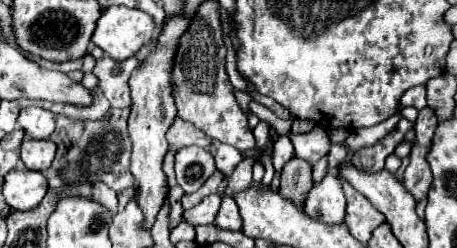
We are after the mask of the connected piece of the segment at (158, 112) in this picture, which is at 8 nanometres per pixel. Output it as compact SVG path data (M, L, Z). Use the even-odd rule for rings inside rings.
M173 17L167 19L159 37L157 45L151 49L143 65L133 73L133 79L129 81L131 87L131 115L129 115L129 139L133 143L133 153L131 153L131 165L129 171L135 177L135 201L143 211L143 223L141 227L151 229L155 223L157 213L161 211L165 197L167 197L167 177L161 171L163 157L169 149L169 143L165 139L167 129L173 125L173 119L177 115L173 95L171 95L171 65L173 65L173 55L177 49L177 39L179 35L189 27L187 17Z

